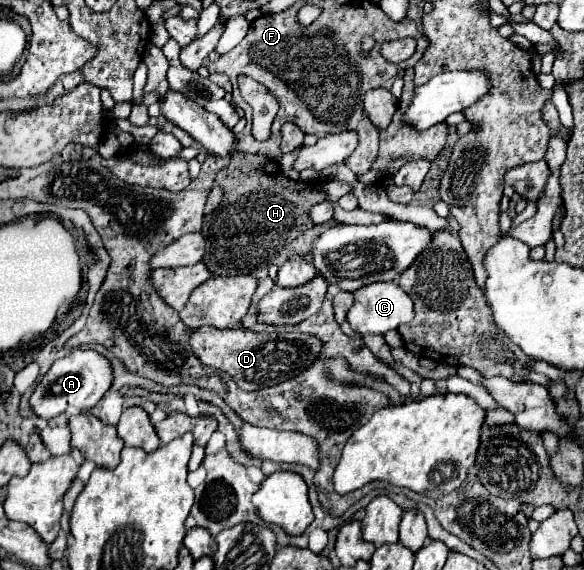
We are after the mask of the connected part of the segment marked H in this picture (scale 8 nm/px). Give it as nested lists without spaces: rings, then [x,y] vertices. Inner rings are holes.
[[[234,154],[228,166],[216,174],[216,184],[224,192],[222,202],[202,224],[202,236],[206,240],[202,262],[214,276],[252,274],[268,266],[292,240],[312,228],[312,220],[308,218],[310,206],[326,200],[324,194],[316,192],[316,184],[290,182],[280,172],[280,166],[266,156]]]

